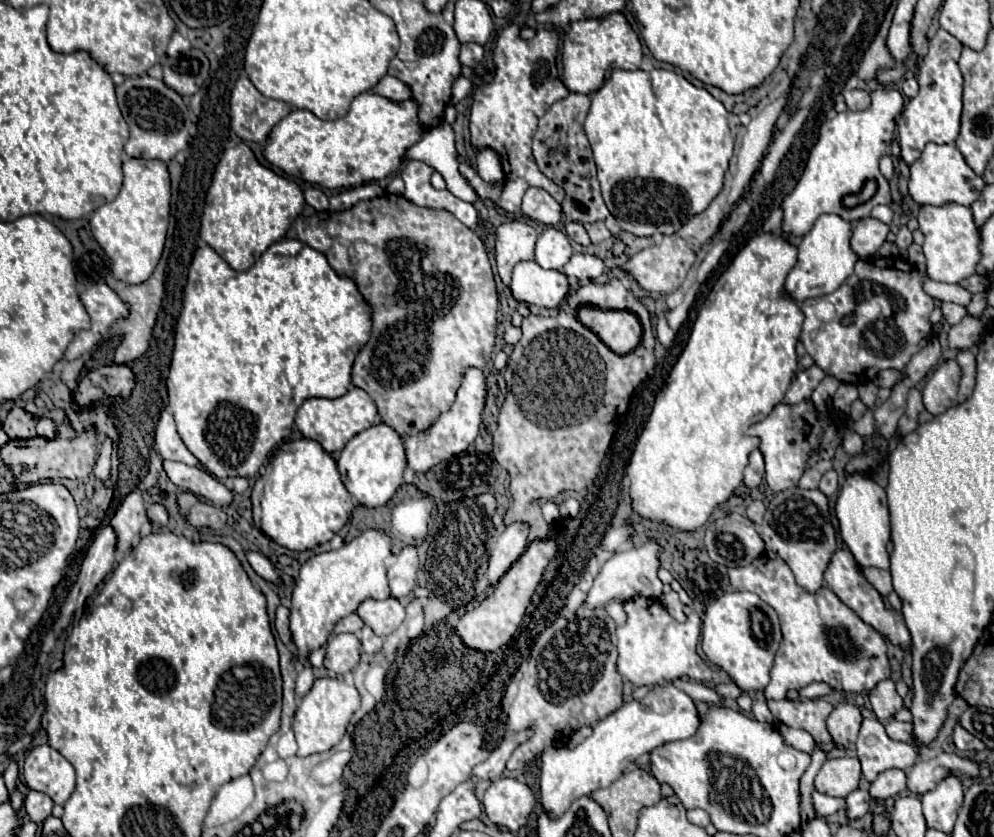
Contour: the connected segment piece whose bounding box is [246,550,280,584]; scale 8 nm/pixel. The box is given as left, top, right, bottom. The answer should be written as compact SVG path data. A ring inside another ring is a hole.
M246 550L246 558L248 558L250 566L254 568L254 572L256 572L258 576L262 576L264 580L276 582L276 584L280 582L280 578L278 578L278 574L276 574L274 566L270 564L270 560L268 560L266 556L262 556L260 552L254 552L254 550Z

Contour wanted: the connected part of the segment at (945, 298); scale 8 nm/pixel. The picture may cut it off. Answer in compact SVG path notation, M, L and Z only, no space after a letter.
M930 278L924 280L922 288L926 294L930 294L934 300L940 300L940 302L954 302L954 304L966 306L972 298L972 294L958 284L942 284L942 282L934 282Z

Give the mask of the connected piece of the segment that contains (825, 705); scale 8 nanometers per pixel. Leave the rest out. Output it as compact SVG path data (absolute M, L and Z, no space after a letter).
M768 700L768 708L776 720L790 728L800 728L812 734L816 742L832 742L826 730L826 718L834 706L826 700Z

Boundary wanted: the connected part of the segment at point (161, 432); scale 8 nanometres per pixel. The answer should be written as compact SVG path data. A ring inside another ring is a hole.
M166 408L158 420L154 436L153 448L160 454L164 460L176 460L176 462L184 462L188 466L196 466L198 460L194 458L194 454L184 446L182 438L178 436L172 412Z

